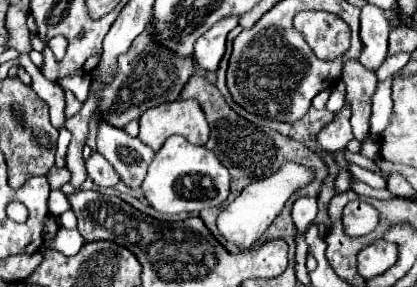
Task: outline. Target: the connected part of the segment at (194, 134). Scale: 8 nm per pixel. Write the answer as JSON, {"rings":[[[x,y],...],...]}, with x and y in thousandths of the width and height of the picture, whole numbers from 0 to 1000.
{"rings":[[[470,348],[398,355],[341,397],[331,481],[369,530],[379,530],[393,488],[412,467],[432,467],[460,502],[494,502],[504,446]]]}

